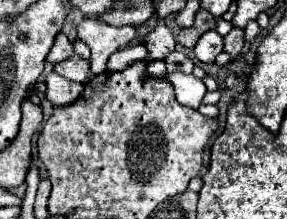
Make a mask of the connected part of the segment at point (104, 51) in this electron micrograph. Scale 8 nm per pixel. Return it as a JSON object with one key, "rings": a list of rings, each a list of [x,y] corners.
{"rings":[[[84,17],[78,25],[78,39],[90,47],[90,71],[98,75],[106,71],[106,61],[112,53],[128,47],[136,39],[136,27],[110,27],[97,19]]]}

